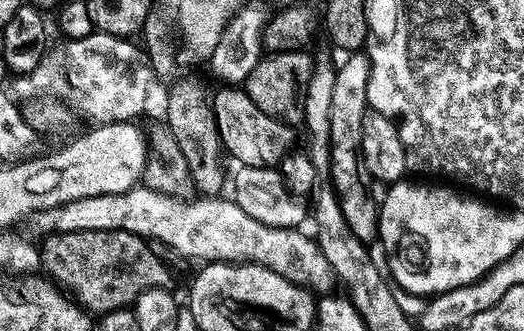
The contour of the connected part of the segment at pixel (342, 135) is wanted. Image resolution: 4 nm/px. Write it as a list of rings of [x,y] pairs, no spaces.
[[[364,51],[350,53],[348,58],[336,69],[331,110],[329,116],[330,164],[332,182],[340,208],[349,228],[360,241],[371,244],[379,233],[378,203],[371,194],[373,179],[365,168],[361,139],[364,132],[364,116],[368,107],[368,78],[371,75],[371,61]]]

